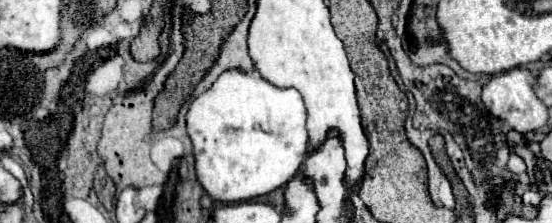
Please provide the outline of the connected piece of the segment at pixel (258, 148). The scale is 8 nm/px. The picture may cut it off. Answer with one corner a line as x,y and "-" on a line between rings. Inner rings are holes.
241,69
223,71
205,93
191,101
185,121
187,135
193,143
197,181
215,201
223,203
239,203
283,187
301,171
303,159
309,151
309,133
305,127
307,111
303,97
297,89
279,89
271,85
259,73
253,73
251,77

